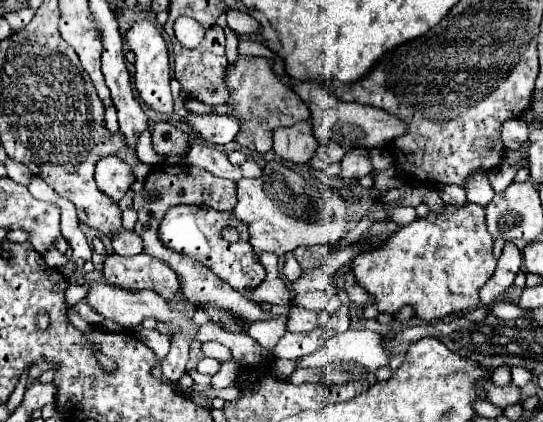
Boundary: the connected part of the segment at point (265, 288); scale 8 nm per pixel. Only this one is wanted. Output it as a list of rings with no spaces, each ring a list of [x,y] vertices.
[[[260,256],[264,268],[268,270],[268,276],[266,280],[252,292],[252,300],[256,304],[262,304],[262,302],[268,302],[268,304],[290,304],[290,290],[286,288],[284,280],[280,278],[278,274],[278,268],[276,268],[276,260],[268,258],[268,256]]]

